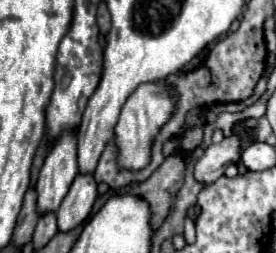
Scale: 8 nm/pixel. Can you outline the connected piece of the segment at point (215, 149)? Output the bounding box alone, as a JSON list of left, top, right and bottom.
[194,135,240,185]

